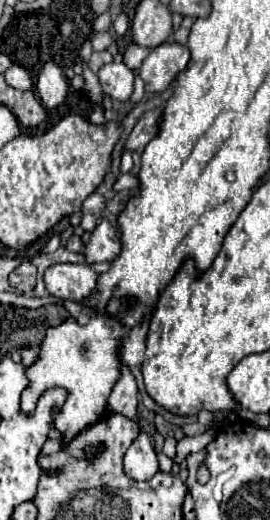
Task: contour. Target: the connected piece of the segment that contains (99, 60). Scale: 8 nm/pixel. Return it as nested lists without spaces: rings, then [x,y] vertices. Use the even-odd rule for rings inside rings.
[[[104,50],[104,52],[94,52],[92,54],[92,58],[88,60],[88,66],[94,70],[94,72],[98,72],[98,68],[102,68],[106,62],[112,62],[112,56]]]

